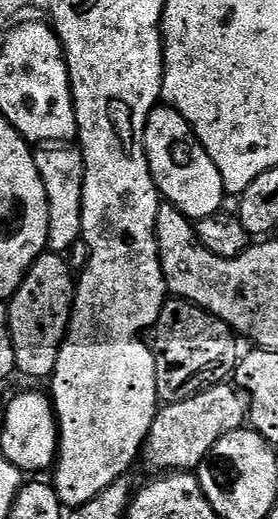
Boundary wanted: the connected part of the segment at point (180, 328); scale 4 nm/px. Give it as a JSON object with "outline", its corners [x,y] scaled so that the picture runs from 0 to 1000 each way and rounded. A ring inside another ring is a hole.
{"outline":[[[655,576],[586,582],[572,603],[572,651],[550,657],[565,761],[576,775],[680,773],[694,761],[827,728],[867,694],[863,651],[791,611]],[[597,618],[615,618],[597,626]]]}

